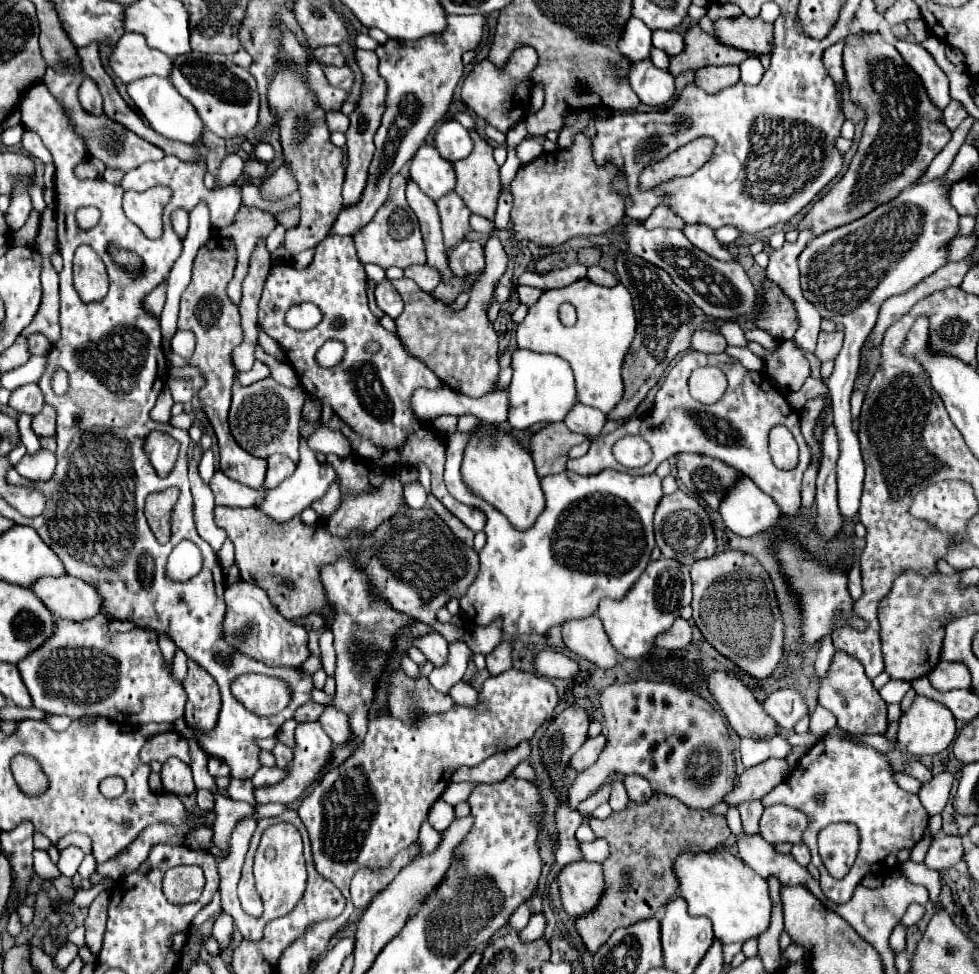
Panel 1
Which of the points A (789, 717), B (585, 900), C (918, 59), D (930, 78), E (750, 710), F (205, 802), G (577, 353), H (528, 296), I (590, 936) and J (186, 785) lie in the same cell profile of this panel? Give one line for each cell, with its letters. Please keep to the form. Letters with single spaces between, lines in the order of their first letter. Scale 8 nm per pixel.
A
B
C D
E
F
G
H
I
J

